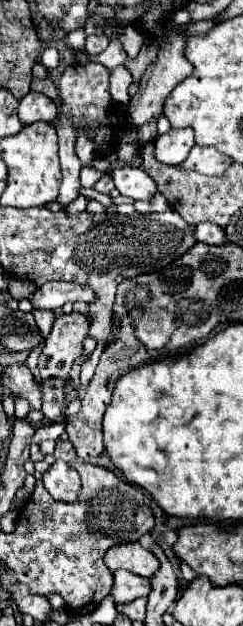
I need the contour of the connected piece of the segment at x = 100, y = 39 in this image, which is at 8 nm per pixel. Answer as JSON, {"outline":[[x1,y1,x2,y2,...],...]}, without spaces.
{"outline":[[102,34,102,36,88,36,86,38,86,54,100,54,104,48,108,46,108,38]]}

